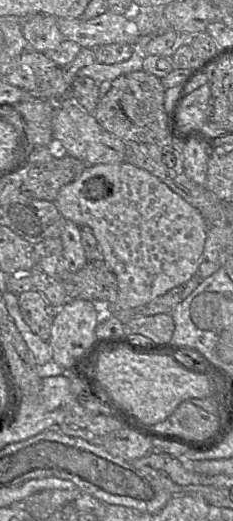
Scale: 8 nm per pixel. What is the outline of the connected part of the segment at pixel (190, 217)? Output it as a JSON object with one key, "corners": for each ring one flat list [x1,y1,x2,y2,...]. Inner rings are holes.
{"corners":[[127,162,87,166,77,180,60,190,54,203,65,219,92,229,103,260,117,278,117,296,109,305,102,306,103,313,147,304,198,273,207,236,207,222,198,210,146,170]]}

